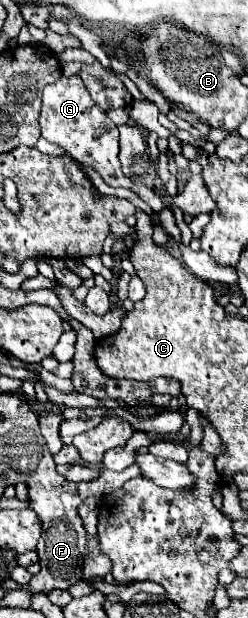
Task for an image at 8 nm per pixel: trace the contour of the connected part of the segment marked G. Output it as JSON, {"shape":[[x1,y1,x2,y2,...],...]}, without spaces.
{"shape":[[79,74,75,76,61,76,55,84,47,86,43,90,43,108,41,108,41,132,43,138,51,144,57,144,65,150,67,156,75,158,77,162,91,166,93,170,97,170,103,180,109,186,123,186,127,190,131,190,133,194,137,194,143,202,147,202,153,208,161,208,161,196,141,184,133,184,123,172,121,172,121,164,119,164,119,132,117,126,109,120,107,112,103,112,89,96,83,80]]}

